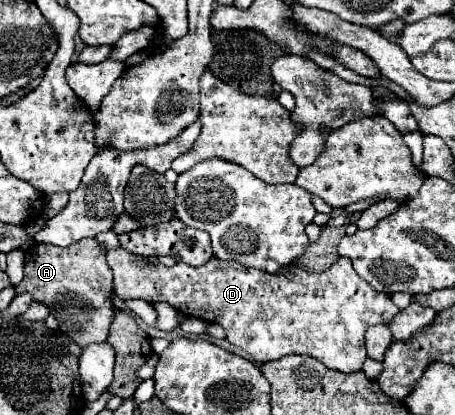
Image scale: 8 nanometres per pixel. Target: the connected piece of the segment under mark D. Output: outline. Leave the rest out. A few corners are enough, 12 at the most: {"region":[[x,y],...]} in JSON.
{"region":[[109,251],[123,301],[221,323],[257,363],[355,373],[399,313],[345,257],[279,275]]}

